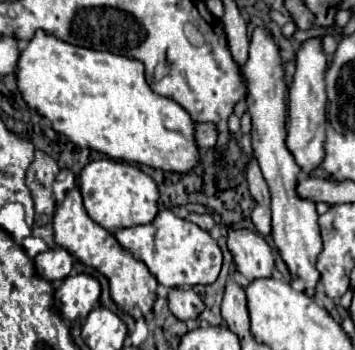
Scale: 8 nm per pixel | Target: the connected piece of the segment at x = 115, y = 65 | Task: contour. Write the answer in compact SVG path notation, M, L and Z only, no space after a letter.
M38 30L28 48L22 50L18 70L20 72L16 72L16 76L20 80L18 88L22 92L22 98L44 118L52 120L52 128L64 134L72 144L80 148L94 148L114 160L146 164L164 172L188 174L198 164L200 148L196 148L196 140L192 140L196 122L180 104L150 90L144 78L144 64L140 64L140 60L72 46L58 40L56 36L48 36Z

